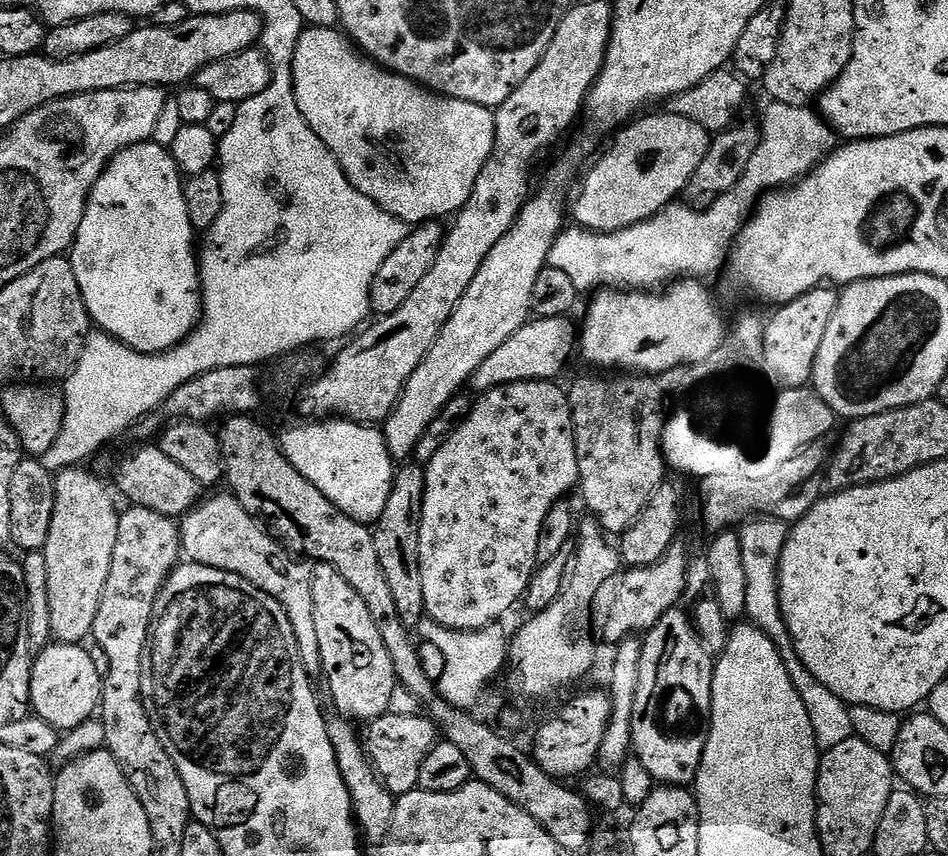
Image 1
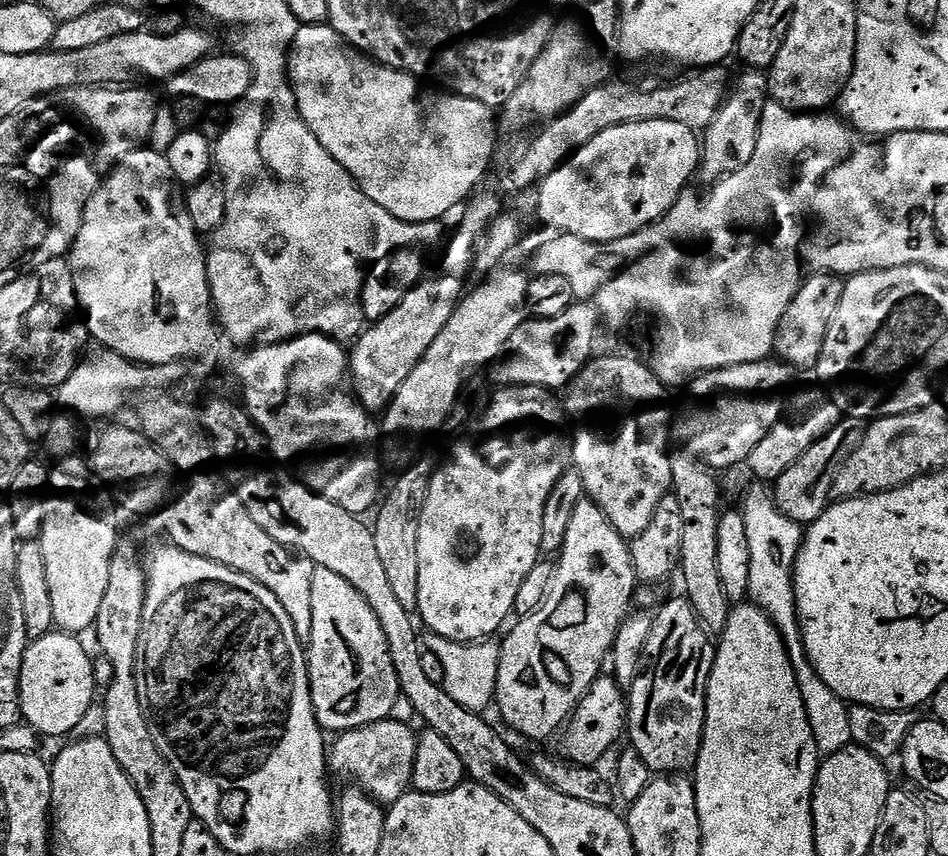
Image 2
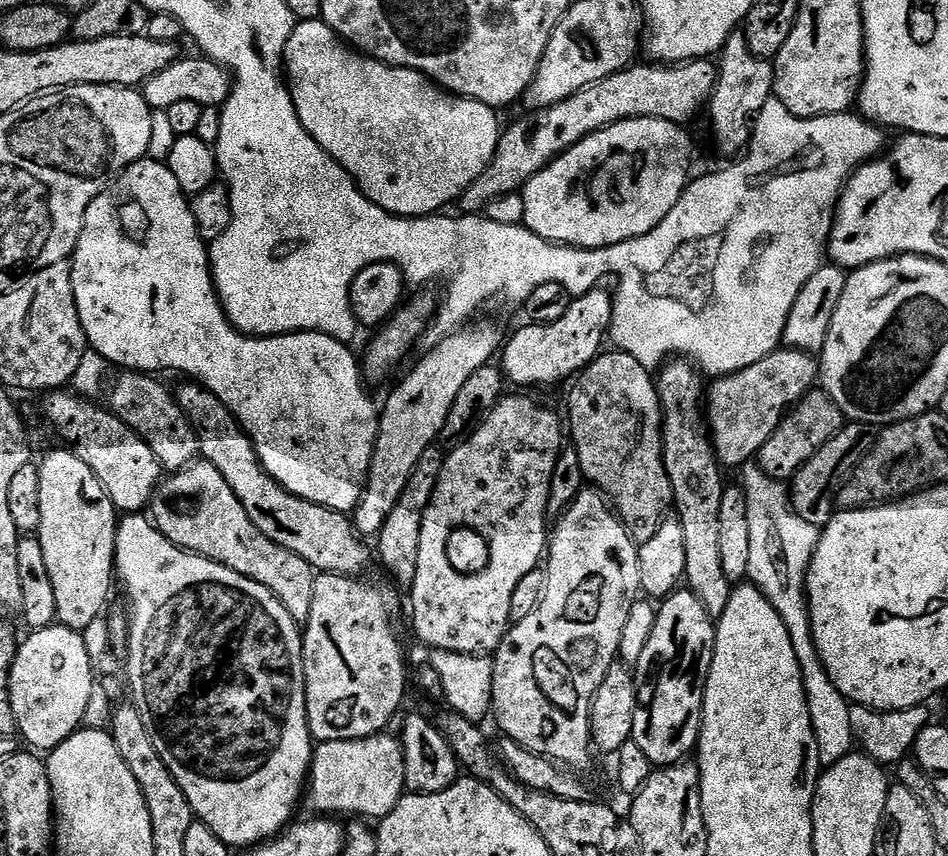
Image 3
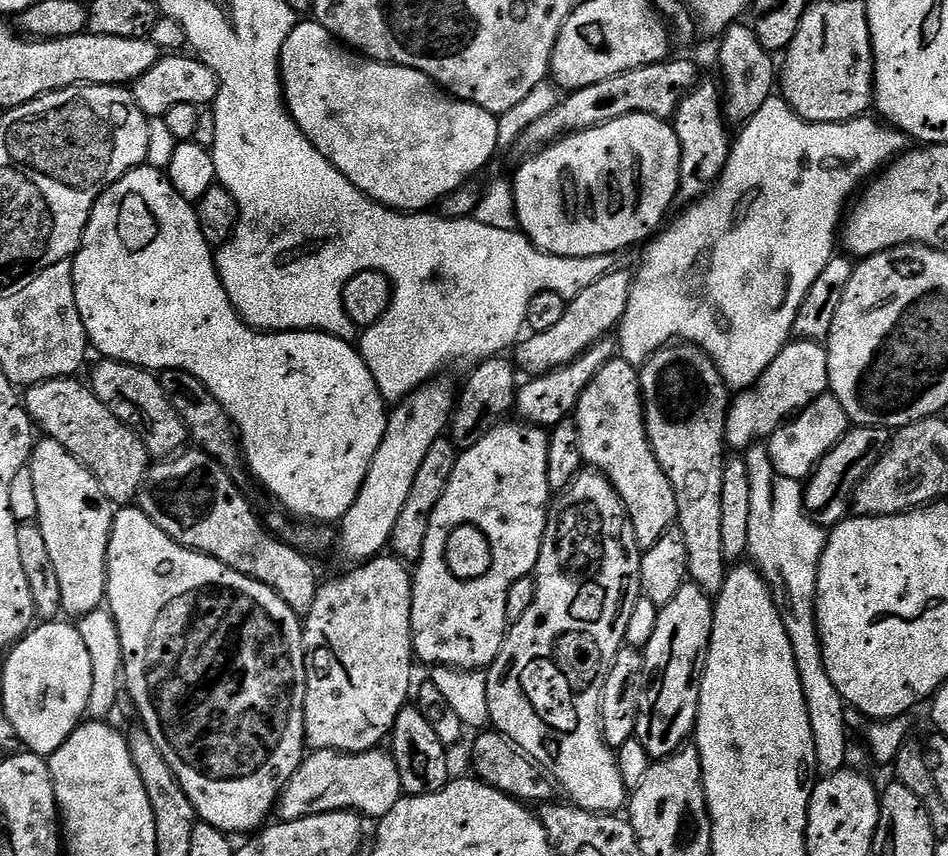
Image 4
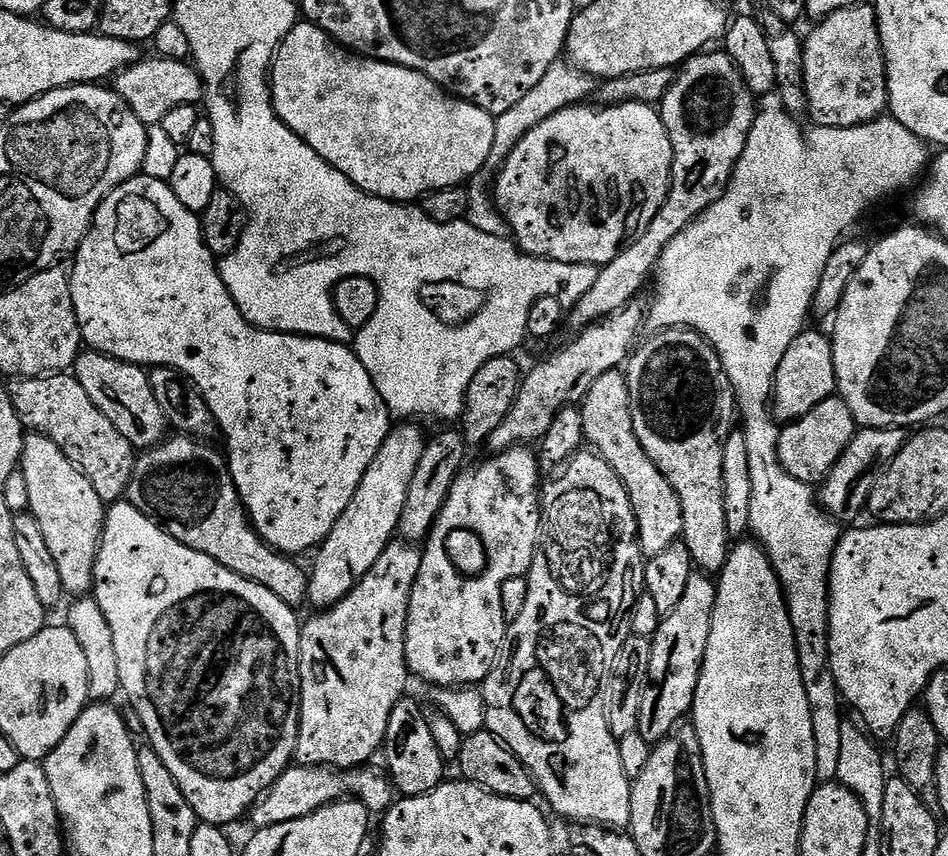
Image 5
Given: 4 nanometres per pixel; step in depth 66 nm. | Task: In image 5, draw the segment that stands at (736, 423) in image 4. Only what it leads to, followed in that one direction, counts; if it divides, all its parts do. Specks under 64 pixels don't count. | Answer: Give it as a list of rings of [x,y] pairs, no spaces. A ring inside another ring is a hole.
[[[805,330],[794,342],[790,342],[790,350],[782,358],[776,375],[774,389],[774,415],[777,421],[791,422],[810,414],[818,402],[826,402],[826,398],[837,395],[836,375],[834,374],[834,354],[832,342],[827,335]]]

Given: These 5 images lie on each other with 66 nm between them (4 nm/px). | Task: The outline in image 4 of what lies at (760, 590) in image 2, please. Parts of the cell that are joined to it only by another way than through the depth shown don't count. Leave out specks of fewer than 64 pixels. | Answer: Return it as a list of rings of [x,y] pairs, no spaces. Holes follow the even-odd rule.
[[[757,442],[747,449],[743,457],[746,470],[750,470],[750,542],[748,556],[751,563],[764,577],[772,600],[782,614],[782,622],[786,626],[786,634],[790,634],[790,646],[794,646],[794,662],[798,666],[798,678],[802,682],[802,694],[806,698],[806,710],[810,714],[810,730],[814,734],[814,754],[816,755],[816,771],[821,777],[832,776],[835,772],[845,771],[844,764],[860,766],[866,760],[863,747],[852,748],[848,752],[848,735],[850,729],[844,721],[846,705],[842,694],[838,694],[838,686],[830,682],[830,674],[824,665],[824,655],[820,645],[820,635],[816,632],[816,583],[818,582],[818,566],[824,553],[826,543],[825,529],[813,522],[804,508],[804,490],[801,481],[786,478],[774,470],[770,462],[770,454],[763,443]]]

